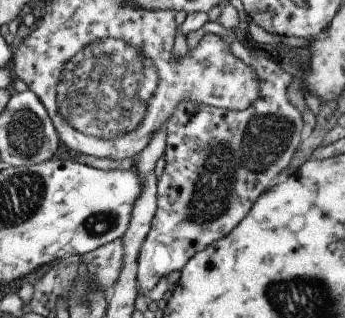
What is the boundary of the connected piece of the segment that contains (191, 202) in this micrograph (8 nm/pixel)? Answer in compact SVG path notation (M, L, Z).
M208 21L202 28L186 36L189 49L197 47L200 38L207 34L222 38L231 53L248 65L253 75L257 74L260 92L257 99L244 110L228 110L183 100L168 119L164 153L166 165L157 182L156 212L138 257L137 281L141 287L139 293L144 295L148 295L161 277L182 270L198 251L226 236L250 212L258 197L269 189L273 179L289 165L293 153L302 145L304 125L301 113L287 100L286 91L292 82L291 74L281 69L279 61L255 55L254 45L239 42L236 30L228 30L217 22Z

